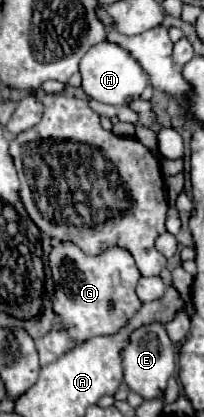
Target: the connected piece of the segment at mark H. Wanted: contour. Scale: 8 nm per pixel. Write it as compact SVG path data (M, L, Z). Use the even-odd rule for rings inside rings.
M109 41L93 45L85 53L85 57L81 59L81 77L83 77L83 85L81 85L83 91L91 99L97 99L97 101L109 103L109 105L123 105L131 97L139 97L141 91L149 85L149 79L147 79L145 71L139 67L139 63L127 51L123 51L119 45L109 43Z

